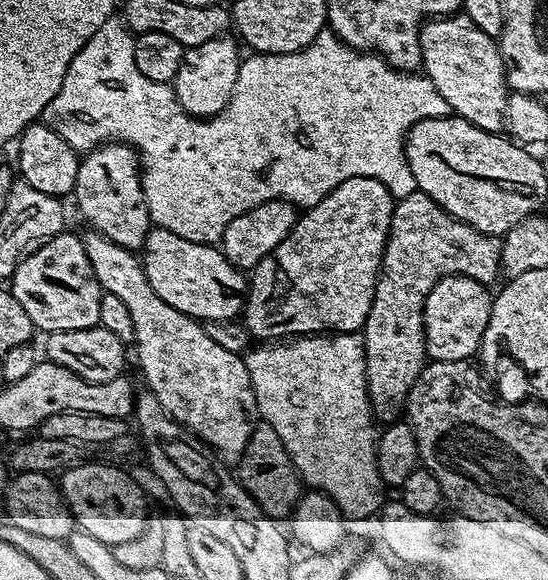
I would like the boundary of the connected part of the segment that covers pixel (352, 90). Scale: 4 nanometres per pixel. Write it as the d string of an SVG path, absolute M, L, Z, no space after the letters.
M113 16L106 20L86 40L86 44L70 60L66 68L66 76L62 80L62 88L46 104L42 121L44 125L50 127L70 148L77 152L87 152L94 150L98 146L104 146L107 142L123 142L125 146L131 146L136 151L140 159L140 183L144 189L144 203L148 209L148 217L152 219L153 227L161 230L174 232L174 236L182 236L182 240L194 240L195 242L207 242L209 244L219 243L221 236L226 232L226 224L234 220L234 216L242 216L250 208L258 204L270 201L271 198L282 198L285 202L292 203L297 208L307 208L318 204L338 184L342 184L351 178L373 178L386 186L392 193L393 199L399 200L417 193L414 172L410 172L410 164L404 155L404 140L408 137L408 130L415 122L422 121L423 118L447 118L450 111L446 100L442 100L438 88L430 79L424 77L420 72L405 72L396 70L389 62L384 61L378 54L355 50L342 41L337 34L333 34L331 29L324 29L305 50L290 52L289 54L258 54L253 53L252 58L245 57L240 64L238 80L234 84L234 92L222 108L213 118L193 118L176 103L175 89L169 83L159 82L158 80L146 80L142 72L134 64L134 44L136 39L131 30L124 25L119 17Z

